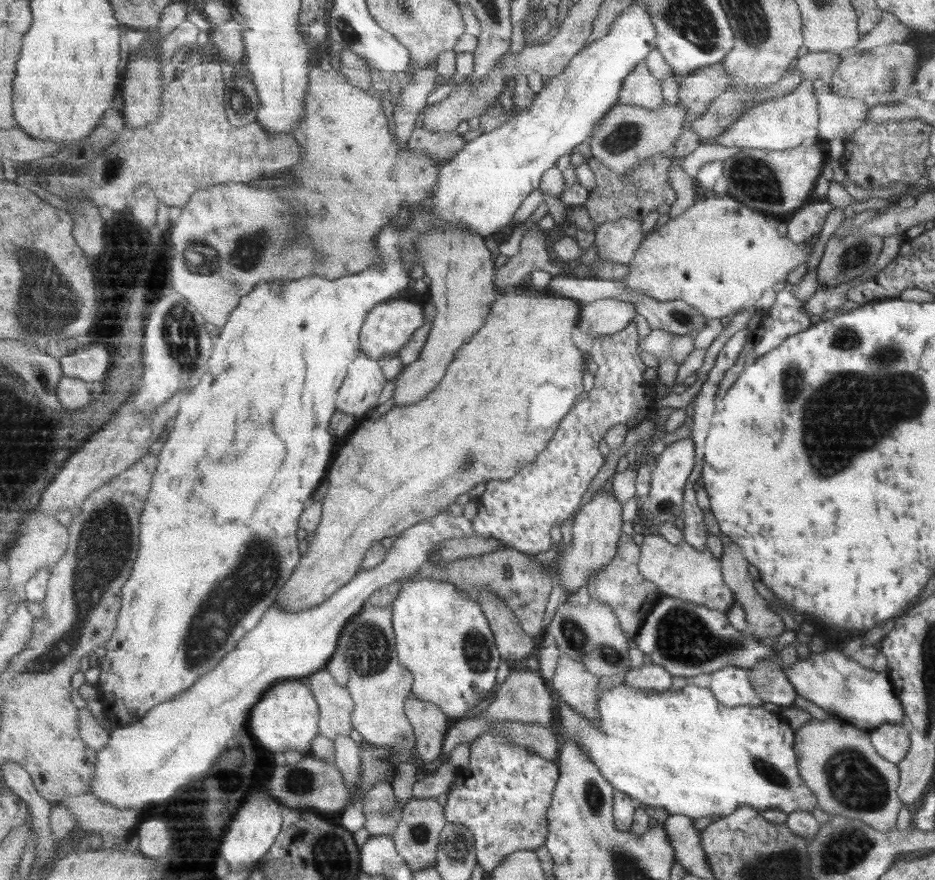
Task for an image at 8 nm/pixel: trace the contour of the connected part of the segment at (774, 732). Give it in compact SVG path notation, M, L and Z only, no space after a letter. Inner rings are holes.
M623 681L621 684L607 689L607 691L598 690L598 693L600 694L600 718L595 721L589 720L587 716L584 716L584 713L574 709L571 705L567 705L565 701L561 701L561 698L559 698L558 713L559 727L561 728L561 744L565 741L577 741L590 756L590 759L601 769L603 776L614 788L628 794L636 803L644 802L652 808L655 806L657 808L664 808L669 815L681 814L693 820L707 818L707 816L723 818L724 816L731 815L737 807L744 804L757 809L759 812L774 808L784 812L786 815L796 810L811 813L813 808L815 808L817 804L816 798L807 788L804 780L799 776L798 768L796 767L796 756L792 747L793 731L790 724L779 714L764 710L761 706L739 705L729 707L717 701L709 688L701 688L695 685L687 685L676 691L661 691L648 690L648 688L633 688L631 684Z

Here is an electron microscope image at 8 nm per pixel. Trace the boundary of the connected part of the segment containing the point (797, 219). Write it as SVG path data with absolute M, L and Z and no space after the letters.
M818 199L816 202L801 205L791 214L787 215L787 237L795 244L807 241L811 236L819 234L824 224L824 217L832 207L829 201Z

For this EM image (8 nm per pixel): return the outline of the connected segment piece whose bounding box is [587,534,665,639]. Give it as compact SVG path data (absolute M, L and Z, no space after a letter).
M622 534L615 559L605 569L590 578L587 586L589 596L607 603L621 621L624 633L635 639L645 619L653 612L656 604L665 596L660 588L644 577L640 571L642 546L632 536Z

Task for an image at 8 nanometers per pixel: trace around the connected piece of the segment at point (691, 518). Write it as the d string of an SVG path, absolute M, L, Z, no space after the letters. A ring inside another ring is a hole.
M687 484L685 488L685 499L684 499L684 535L686 541L693 545L693 548L704 550L706 548L705 539L707 532L705 525L703 524L703 515L701 509L697 507L695 493L693 486Z

